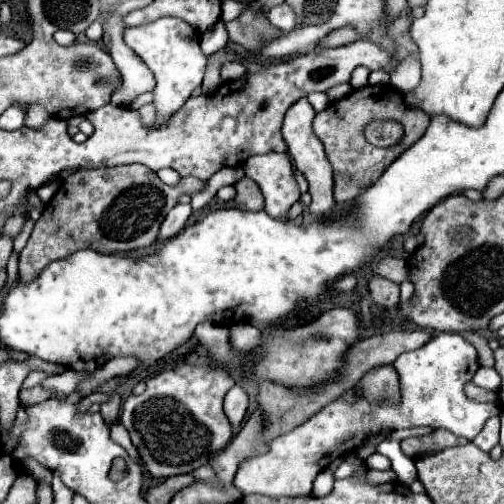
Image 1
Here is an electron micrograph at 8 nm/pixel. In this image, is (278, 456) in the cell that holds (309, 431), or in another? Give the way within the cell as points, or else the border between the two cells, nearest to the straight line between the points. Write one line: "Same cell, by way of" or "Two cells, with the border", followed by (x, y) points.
Same cell, by way of (293, 446)

